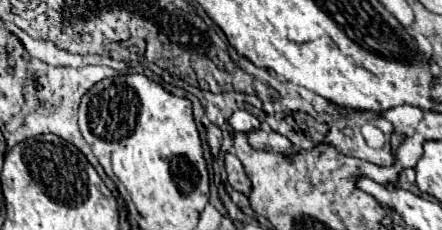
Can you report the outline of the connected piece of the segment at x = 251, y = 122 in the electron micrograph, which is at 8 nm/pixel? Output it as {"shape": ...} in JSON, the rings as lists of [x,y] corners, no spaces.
{"shape":[[[236,111],[236,113],[232,113],[232,117],[230,117],[230,127],[234,127],[236,131],[256,131],[256,129],[262,129],[262,123],[254,117],[254,115],[250,115],[248,111]]]}

